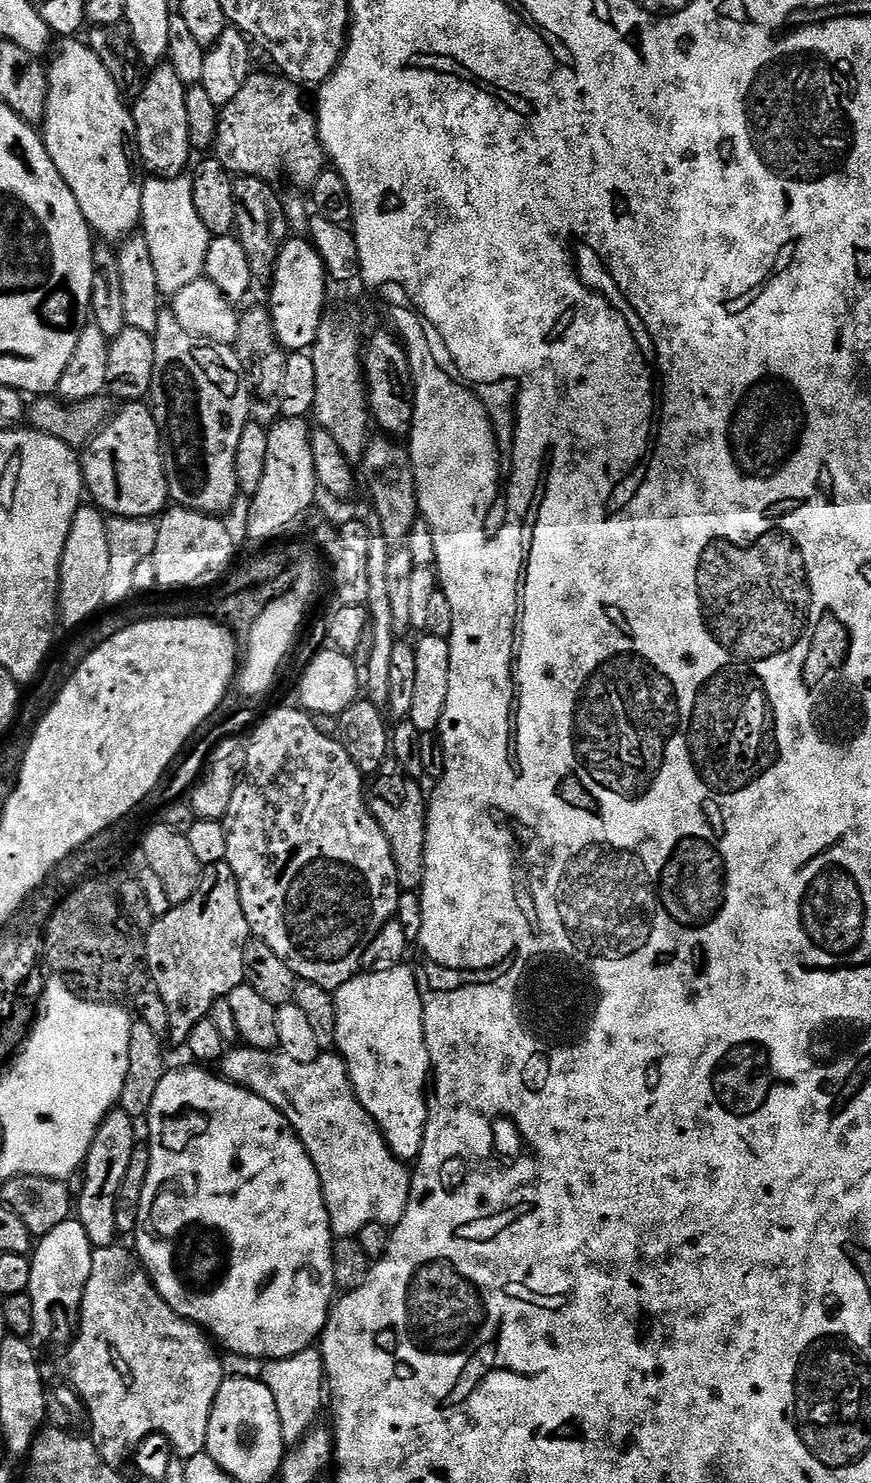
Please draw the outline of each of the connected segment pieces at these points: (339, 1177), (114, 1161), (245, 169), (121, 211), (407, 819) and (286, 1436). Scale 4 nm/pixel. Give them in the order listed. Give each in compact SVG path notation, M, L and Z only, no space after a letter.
M247 1046L236 1047L240 1048L233 1052L232 1049L225 1051L218 1064L219 1071L225 1080L231 1080L241 1088L249 1088L288 1119L288 1125L296 1131L296 1137L302 1146L306 1146L306 1154L310 1154L318 1170L333 1237L359 1237L362 1226L370 1226L370 1222L382 1222L389 1226L402 1222L412 1189L412 1172L409 1165L390 1150L383 1132L357 1098L348 1080L348 1067L339 1055L322 1054L314 1062L294 1062L294 1058L285 1056L279 1050L263 1052Z
M119 1110L109 1112L108 1117L98 1126L98 1134L94 1134L94 1142L84 1159L84 1185L80 1192L78 1188L74 1200L74 1216L79 1220L82 1230L86 1230L86 1238L90 1238L93 1249L113 1247L121 1235L114 1214L114 1202L118 1202L122 1178L126 1178L126 1169L130 1167L130 1158L138 1143L136 1124L137 1121L130 1114Z
M253 71L236 97L223 105L214 156L233 174L256 176L272 182L275 176L285 172L294 183L311 186L326 171L326 153L320 143L320 132L316 129L316 113L313 105L304 101L305 89L301 85L283 75L275 75Z
M68 38L61 44L64 45L56 61L47 65L48 101L42 121L42 139L50 154L50 162L58 166L58 174L62 174L74 198L78 198L78 210L82 210L82 218L86 218L88 227L101 241L123 242L141 227L146 181L144 176L140 177L142 165L132 110L127 103L124 105L122 90L114 82L110 70L102 66L102 58L98 58L87 43Z
M389 762L371 781L370 791L366 796L368 809L374 814L390 842L394 860L398 866L400 887L404 890L423 889L426 874L428 805L426 792L420 789L420 783L417 777L409 776L408 771L401 764Z
M313 1346L290 1358L270 1360L263 1365L264 1385L274 1394L274 1406L278 1406L278 1422L282 1422L282 1438L285 1445L295 1446L312 1431L317 1423L316 1415L326 1404L326 1377L324 1359L319 1347Z

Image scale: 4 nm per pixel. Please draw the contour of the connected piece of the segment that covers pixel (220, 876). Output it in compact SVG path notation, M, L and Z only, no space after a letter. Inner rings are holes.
M228 863L207 865L207 867L203 869L200 885L195 894L186 902L173 906L165 916L153 919L152 926L148 930L148 958L146 963L150 973L151 983L154 985L154 991L162 998L162 1002L166 1002L166 1011L170 1013L168 1032L170 1033L170 1037L172 1036L174 1043L180 1044L180 1046L187 1045L188 1036L191 1034L191 1031L194 1030L194 1026L197 1026L198 1022L209 1019L214 1002L227 998L239 984L245 983L244 951L246 950L249 939L249 926L247 924L246 914L243 913L238 882Z

